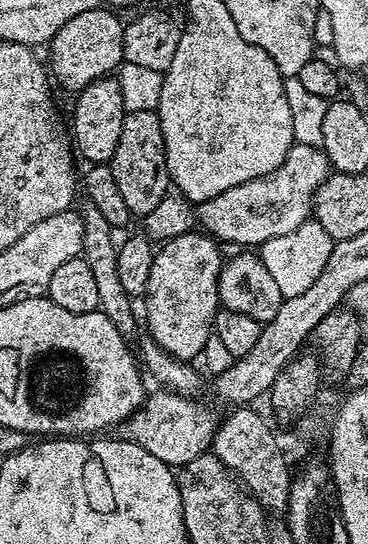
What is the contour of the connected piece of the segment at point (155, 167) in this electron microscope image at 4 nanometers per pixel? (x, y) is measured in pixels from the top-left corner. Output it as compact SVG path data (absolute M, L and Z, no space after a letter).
M131 110L126 113L116 152L108 164L112 168L116 188L120 190L120 197L131 215L144 216L168 197L172 183L164 152L164 132L160 128L157 110Z

